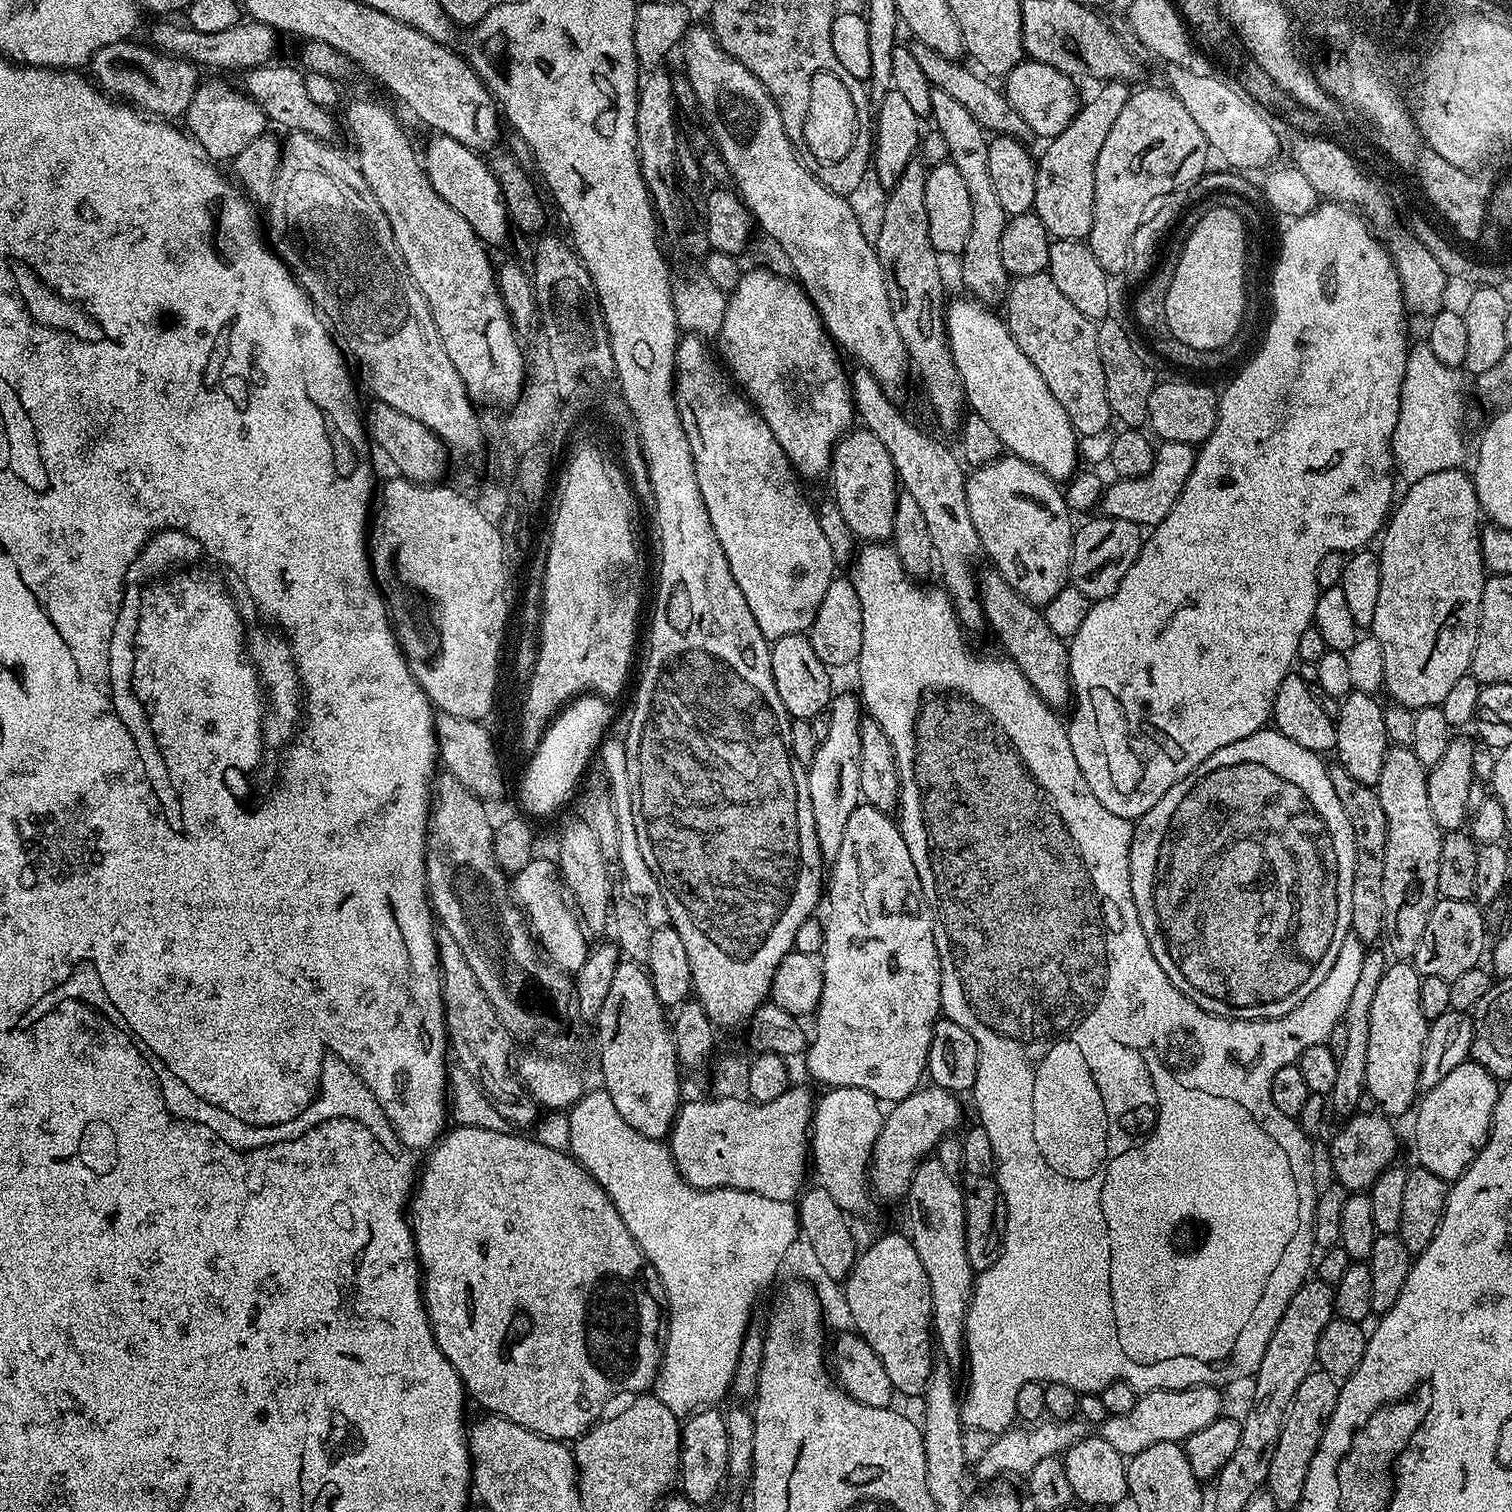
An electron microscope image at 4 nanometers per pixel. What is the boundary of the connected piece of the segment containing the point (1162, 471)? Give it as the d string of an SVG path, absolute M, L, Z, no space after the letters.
M1163 441L1156 448L1154 466L1148 471L1147 476L1135 476L1132 480L1120 478L1115 481L1117 484L1109 483L1105 487L1102 501L1103 515L1129 520L1141 526L1160 524L1162 518L1170 514L1174 502L1178 502L1186 486L1186 478L1190 478L1190 470L1194 470L1196 454L1197 449L1186 442Z

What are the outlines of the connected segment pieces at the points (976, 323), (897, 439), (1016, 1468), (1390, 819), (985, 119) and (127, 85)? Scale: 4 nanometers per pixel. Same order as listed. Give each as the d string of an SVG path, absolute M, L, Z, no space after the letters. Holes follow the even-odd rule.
M967 299L956 300L953 304L951 301L946 308L949 348L961 376L967 407L994 429L994 434L998 434L1011 455L1030 462L1054 481L1067 481L1078 468L1078 434L1066 410L1062 410L1062 402L1058 402L1058 398L1050 394L1050 386L1042 382L1042 374L1034 370L1034 362L1030 362L1030 358L1026 358L1026 354L1018 350L1018 342L1014 342L1008 332L1007 323L1001 317L999 320L981 301Z
M860 366L857 369L857 372L853 371L850 376L855 415L859 423L874 433L878 442L882 442L882 446L886 446L903 491L918 501L918 506L926 517L932 551L938 561L938 572L940 568L940 576L944 579L942 587L948 593L948 599L952 602L961 628L983 629L986 621L980 601L978 572L977 569L972 569L972 563L975 562L976 555L981 555L982 549L978 530L974 530L974 522L970 519L970 506L966 506L965 465L953 449L952 453L942 441L935 440L915 428L896 409L899 407L884 393L882 386L878 386L878 382L869 374L867 368Z
M1053 1418L1045 1419L1035 1426L1019 1428L1013 1426L1006 1432L1001 1432L995 1437L996 1440L980 1456L980 1461L976 1464L976 1476L980 1480L995 1481L997 1478L1012 1478L1008 1476L1027 1477L1028 1472L1034 1469L1042 1458L1051 1456L1059 1457L1068 1451L1070 1446L1074 1446L1079 1440L1089 1435L1090 1428L1080 1421L1080 1418L1068 1420L1057 1420Z
M1392 746L1384 756L1382 774L1375 784L1382 810L1386 810L1388 837L1386 838L1386 874L1382 874L1382 894L1384 895L1384 932L1388 944L1392 947L1393 957L1411 958L1416 952L1418 942L1422 938L1422 930L1426 930L1426 922L1430 918L1430 910L1434 910L1440 896L1438 890L1438 854L1442 854L1444 841L1438 822L1434 822L1434 814L1430 814L1430 798L1426 798L1426 782L1428 774L1418 762L1411 747Z
M919 42L913 43L911 49L914 58L918 58L918 66L922 66L922 74L926 74L932 87L942 90L942 94L950 94L950 98L956 99L957 102L962 102L962 106L966 106L966 110L970 110L970 114L974 114L974 118L978 118L980 125L989 133L1017 138L1029 135L1026 122L1022 122L1018 110L1014 110L1014 106L1010 106L1010 102L997 85L995 88L994 85L987 84L987 82L992 82L985 79L979 71L971 72L970 69L963 68L963 63L946 58L942 54L938 54L938 50L930 50L930 46Z
M131 39L119 40L110 46L102 46L92 55L90 61L91 75L95 83L105 93L115 93L116 80L120 83L119 95L127 103L151 114L156 118L176 118L190 106L196 93L198 83L197 65L191 60L179 60L177 56L168 56L158 52L151 46L143 48L140 44L132 44ZM96 75L96 76L95 76ZM124 95L124 96L123 96ZM145 108L145 109L144 109Z

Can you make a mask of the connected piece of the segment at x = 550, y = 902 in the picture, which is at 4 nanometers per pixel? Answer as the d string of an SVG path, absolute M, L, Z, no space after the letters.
M533 858L529 864L522 866L520 872L511 877L510 890L517 901L528 900L526 919L543 955L569 974L580 972L590 951L590 943L588 944L587 940L589 937L575 907L566 895L557 861Z

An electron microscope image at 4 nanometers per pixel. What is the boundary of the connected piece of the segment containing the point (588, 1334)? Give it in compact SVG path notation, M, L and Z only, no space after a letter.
M463 1126L453 1127L445 1131L440 1139L436 1141L432 1151L427 1153L422 1167L418 1172L418 1183L414 1189L414 1195L410 1200L410 1223L412 1226L412 1237L416 1243L416 1259L420 1261L422 1269L422 1291L424 1293L424 1306L428 1309L428 1321L432 1324L432 1333L450 1366L458 1372L464 1383L464 1391L469 1397L472 1396L493 1416L501 1416L518 1426L522 1426L531 1432L537 1432L540 1436L547 1436L549 1440L561 1442L575 1442L597 1423L601 1415L600 1404L620 1396L623 1392L631 1394L644 1394L655 1385L656 1375L660 1372L660 1358L662 1355L662 1300L658 1293L661 1291L660 1279L654 1270L654 1266L644 1256L644 1251L638 1246L638 1242L630 1234L626 1222L622 1222L622 1214L614 1206L614 1202L608 1197L608 1192L602 1190L602 1186L590 1175L585 1168L578 1163L568 1152L550 1150L550 1146L542 1146L535 1138L526 1137L524 1134L517 1134L512 1130L482 1130L481 1128L466 1128Z

